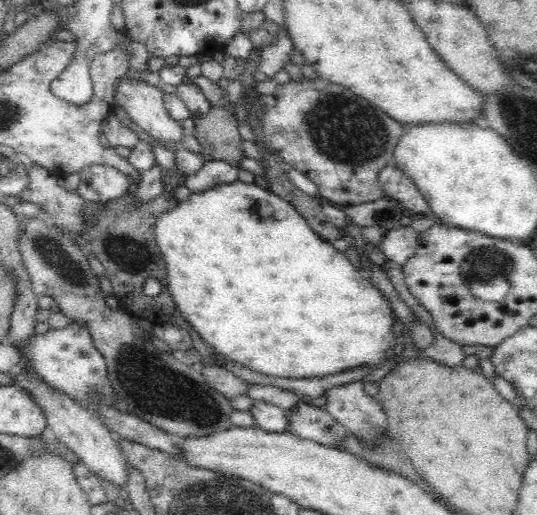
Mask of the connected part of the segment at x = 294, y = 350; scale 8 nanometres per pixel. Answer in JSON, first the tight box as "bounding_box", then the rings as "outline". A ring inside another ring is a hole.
{"bounding_box":[155,179,397,378],"outline":[[[238,179],[231,183],[221,183],[209,190],[191,193],[189,200],[179,200],[175,208],[161,212],[156,220],[155,237],[157,245],[163,253],[167,264],[167,287],[176,304],[176,310],[196,330],[215,354],[226,360],[237,362],[253,371],[279,378],[313,378],[355,371],[356,368],[375,369],[379,366],[393,364],[393,348],[396,346],[394,325],[397,323],[391,304],[379,288],[375,287],[369,278],[347,259],[344,251],[335,249],[333,244],[325,241],[314,232],[305,218],[289,202],[275,193],[255,185],[241,182]]]}

